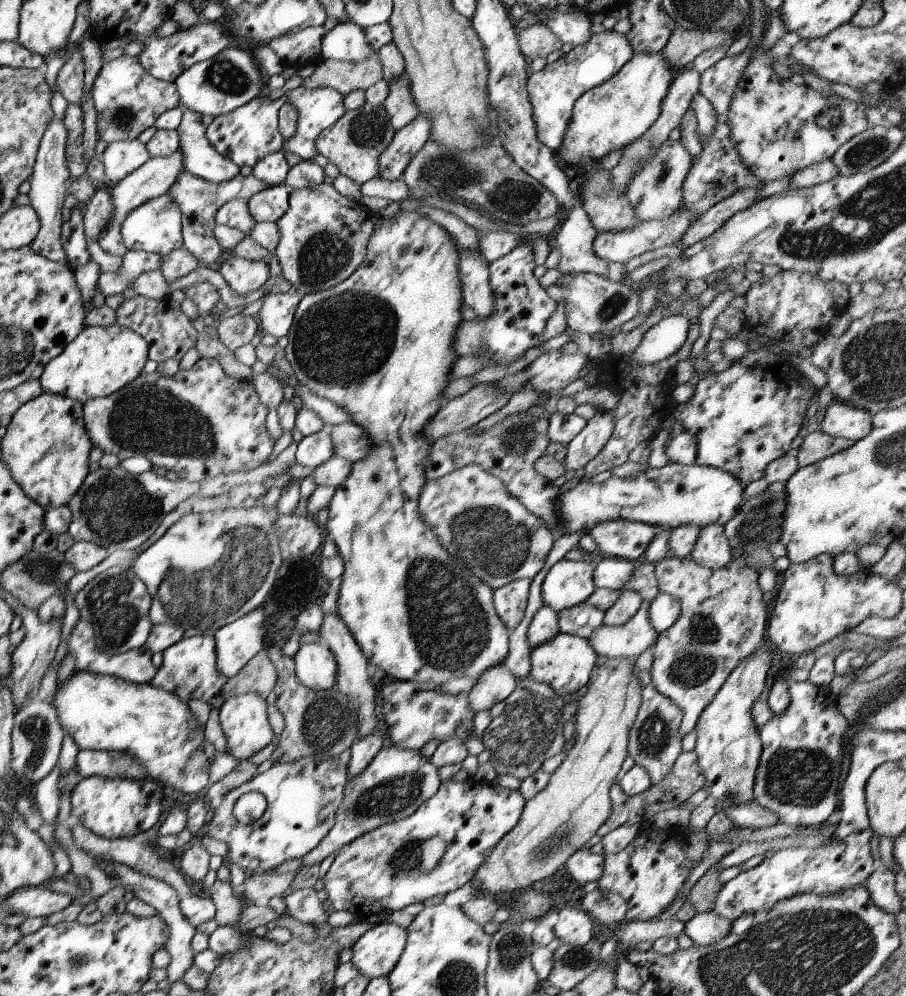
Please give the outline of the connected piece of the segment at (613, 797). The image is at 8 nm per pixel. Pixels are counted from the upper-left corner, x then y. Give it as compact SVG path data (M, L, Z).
M694 750L679 753L673 766L671 766L671 770L664 777L661 777L661 780L649 785L639 794L633 796L626 795L617 783L613 783L608 792L612 811L609 818L596 830L596 834L602 837L620 826L645 824L645 821L656 812L681 806L691 794L697 792L703 785L704 776L696 763Z

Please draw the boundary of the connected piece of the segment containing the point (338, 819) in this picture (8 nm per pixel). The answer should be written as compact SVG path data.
M388 745L385 746L384 748L381 748L379 752L377 752L376 756L373 757L373 760L371 760L371 762L365 767L365 770L363 770L363 772L361 772L361 774L358 774L355 778L352 778L349 782L345 783L345 786L343 787L343 800L341 801L341 804L339 804L339 808L337 808L337 810L335 811L335 816L334 816L334 823L333 826L329 829L329 832L317 843L317 846L315 848L312 848L307 854L304 854L301 857L301 864L302 866L297 870L297 872L303 867L303 866L313 866L313 864L326 864L328 862L328 860L330 859L330 855L331 852L333 852L334 850L337 850L337 848L341 848L343 845L346 845L348 842L351 842L353 839L356 839L357 836L362 835L364 832L369 832L370 830L373 830L374 828L380 827L382 824L387 824L393 821L398 821L401 819L404 819L406 816L412 815L414 810L417 810L417 807L421 804L424 803L430 796L433 796L433 794L435 794L435 792L437 792L438 786L440 785L440 781L439 781L439 776L437 776L437 769L435 768L435 766L433 766L433 764L431 764L431 761L429 761L428 759L426 759L425 757L423 757L419 751L406 751L406 750L401 750L400 748L394 747L393 745Z

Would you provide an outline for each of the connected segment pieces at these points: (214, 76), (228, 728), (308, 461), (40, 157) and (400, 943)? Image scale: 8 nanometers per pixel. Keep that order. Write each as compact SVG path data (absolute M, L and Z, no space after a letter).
M225 47L215 56L192 64L177 76L173 84L178 94L178 106L194 110L199 116L209 114L216 117L231 112L257 97L262 85L259 71L254 56L247 47Z
M247 693L229 697L218 708L218 722L225 737L226 751L238 762L249 759L271 742L274 732L266 717L267 707L262 695Z
M328 428L319 429L315 434L303 437L296 446L296 463L311 470L333 456L333 447Z
M53 119L49 121L39 141L32 171L28 178L30 184L30 190L27 194L29 204L36 212L40 224L35 238L28 244L28 247L34 253L58 263L65 263L66 260L65 253L63 253L63 248L61 247L61 241L59 241L61 205L67 192L65 180L69 178L69 171L64 157L66 138L66 128L61 120Z
M384 920L377 922L350 946L350 963L367 979L387 976L400 957L405 941L405 929Z

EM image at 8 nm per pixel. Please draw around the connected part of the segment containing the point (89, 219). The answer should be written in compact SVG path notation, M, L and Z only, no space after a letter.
M99 186L89 197L84 206L82 217L82 230L87 238L96 240L96 236L106 227L111 216L112 206L106 186Z

